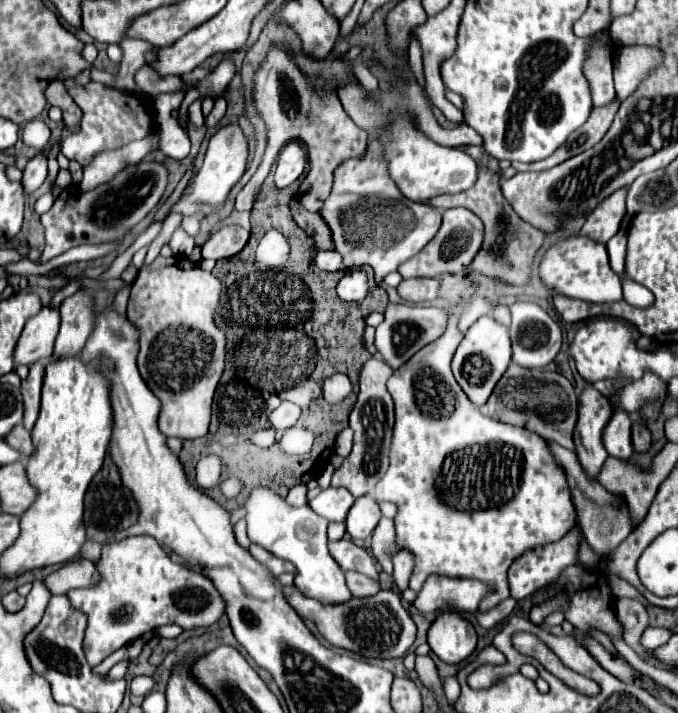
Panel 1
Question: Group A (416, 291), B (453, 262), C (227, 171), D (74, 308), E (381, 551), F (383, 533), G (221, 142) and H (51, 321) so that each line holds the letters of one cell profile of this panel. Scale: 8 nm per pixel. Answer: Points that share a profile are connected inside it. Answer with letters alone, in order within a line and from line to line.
A
B
C G
D
E F
H

